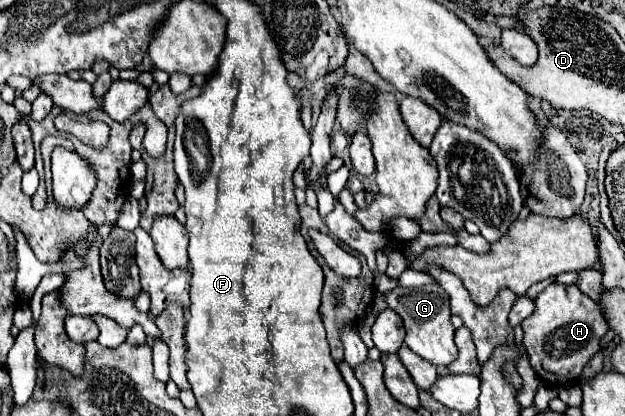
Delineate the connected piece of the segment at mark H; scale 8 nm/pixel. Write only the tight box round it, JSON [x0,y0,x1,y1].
[521,283,609,387]

